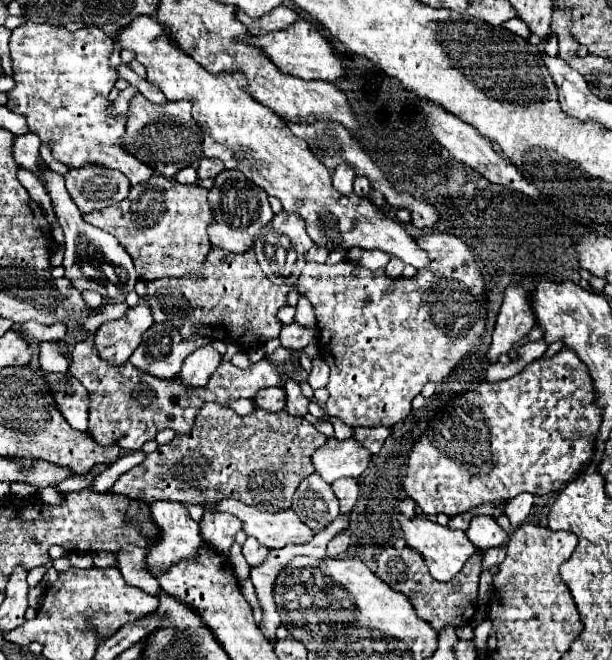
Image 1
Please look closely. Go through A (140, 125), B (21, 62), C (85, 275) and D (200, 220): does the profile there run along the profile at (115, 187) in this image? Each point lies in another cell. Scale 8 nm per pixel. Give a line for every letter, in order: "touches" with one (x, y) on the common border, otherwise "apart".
A: apart
B: touches (105, 168)
C: touches (71, 197)
D: touches (110, 204)

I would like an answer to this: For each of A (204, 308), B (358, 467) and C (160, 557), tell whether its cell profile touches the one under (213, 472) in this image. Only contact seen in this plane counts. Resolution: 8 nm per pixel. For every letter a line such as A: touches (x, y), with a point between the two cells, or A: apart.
A: apart
B: touches (313, 453)
C: touches (170, 501)

